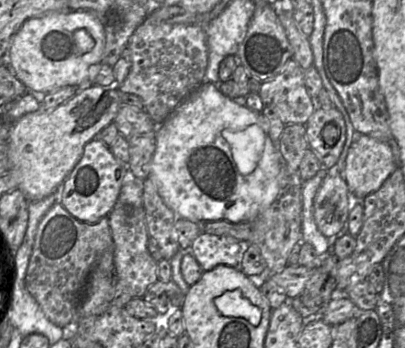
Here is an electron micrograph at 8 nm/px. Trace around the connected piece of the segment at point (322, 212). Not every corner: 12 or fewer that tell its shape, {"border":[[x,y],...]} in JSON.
{"border":[[329,171],[313,200],[318,230],[346,232],[353,201],[342,173]]}

